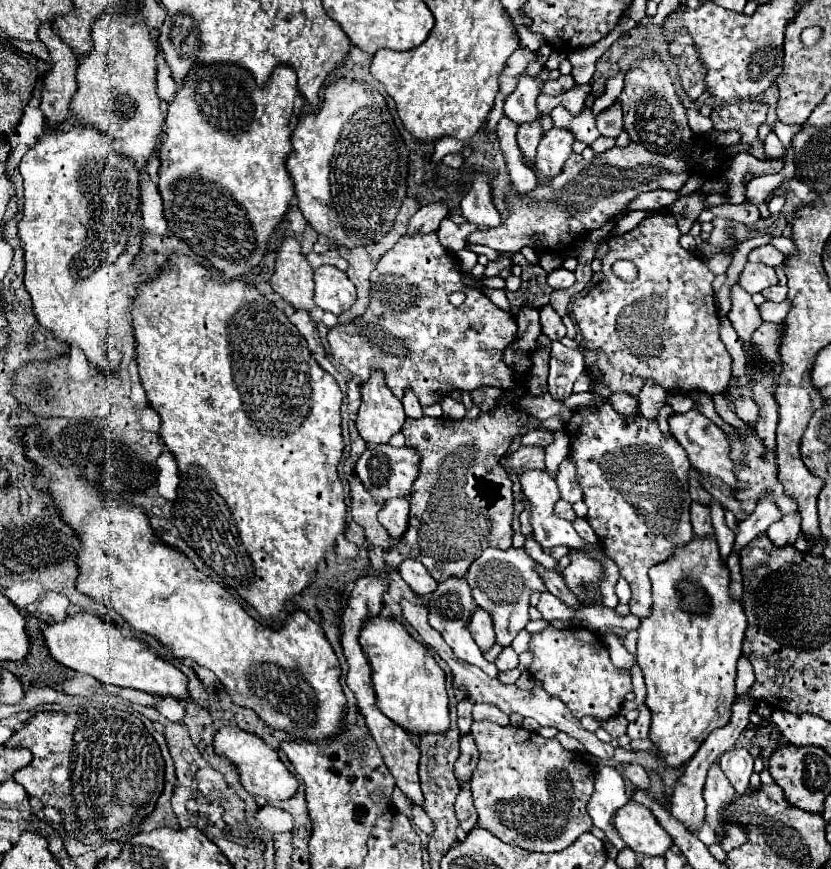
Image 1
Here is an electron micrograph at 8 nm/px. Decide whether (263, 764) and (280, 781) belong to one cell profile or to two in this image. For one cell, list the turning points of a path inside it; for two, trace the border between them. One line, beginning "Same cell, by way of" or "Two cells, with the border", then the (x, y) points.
Same cell, by way of (277, 769)

